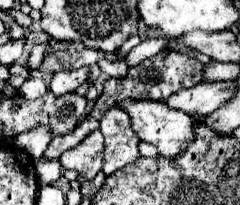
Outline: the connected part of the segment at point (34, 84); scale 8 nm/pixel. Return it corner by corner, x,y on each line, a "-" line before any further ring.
30,78
30,80
26,80
26,82
22,84
22,88
20,88
20,94
26,96
28,100
40,98
40,96
44,96
46,92
48,92
48,86
46,86
46,82
44,82
42,78

